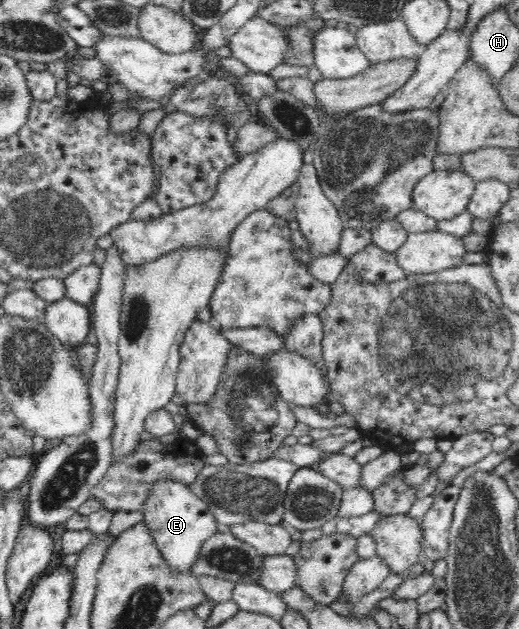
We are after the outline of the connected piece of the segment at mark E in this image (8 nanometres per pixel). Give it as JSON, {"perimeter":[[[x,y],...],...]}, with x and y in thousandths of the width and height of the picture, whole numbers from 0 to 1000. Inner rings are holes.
{"perimeter":[[[312,765],[297,768],[287,792],[276,801],[276,811],[277,828],[328,906],[339,913],[366,913],[372,897],[383,887],[391,862],[420,846],[420,827],[401,811],[399,800],[353,768]]]}

